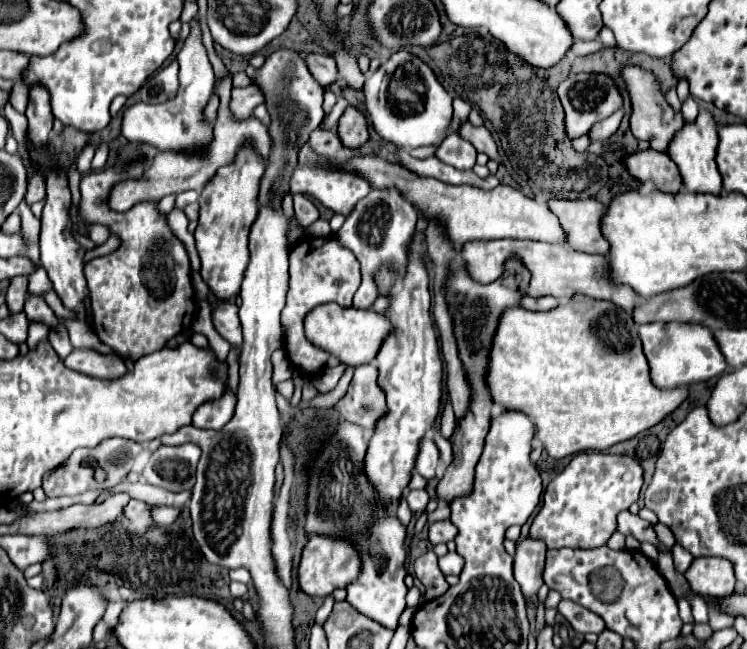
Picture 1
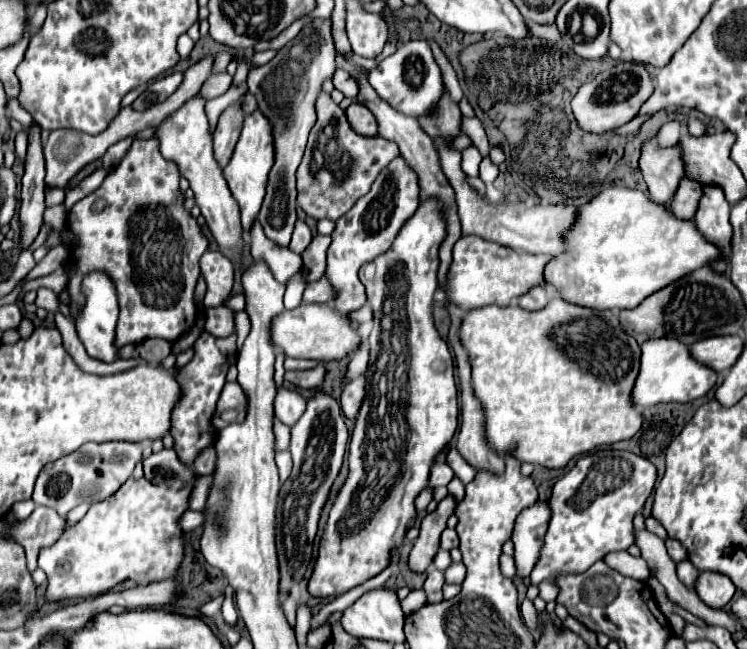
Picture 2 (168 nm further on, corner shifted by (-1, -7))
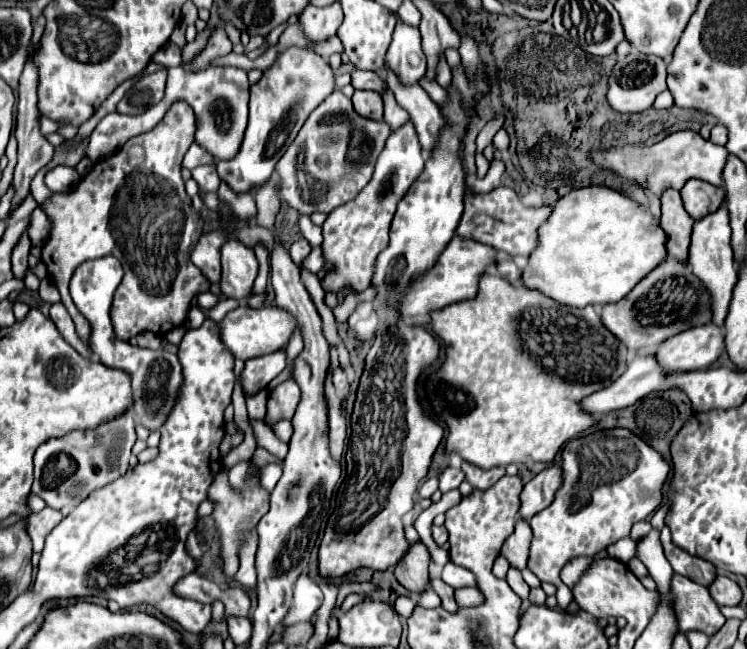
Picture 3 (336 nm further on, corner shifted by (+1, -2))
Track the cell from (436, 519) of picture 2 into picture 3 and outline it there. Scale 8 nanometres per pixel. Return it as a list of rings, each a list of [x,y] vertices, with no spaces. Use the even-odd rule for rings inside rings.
[[[417,541],[409,547],[405,557],[397,563],[395,577],[409,591],[419,593],[429,585],[429,573],[427,573],[429,563],[431,563],[431,555],[427,545],[423,541]]]

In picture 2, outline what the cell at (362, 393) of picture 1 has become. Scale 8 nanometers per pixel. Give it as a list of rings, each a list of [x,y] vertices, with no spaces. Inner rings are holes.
[[[359,378],[359,380],[351,380],[345,388],[343,388],[343,394],[341,394],[341,410],[347,418],[355,418],[357,410],[361,408],[361,398],[365,396],[365,380]]]

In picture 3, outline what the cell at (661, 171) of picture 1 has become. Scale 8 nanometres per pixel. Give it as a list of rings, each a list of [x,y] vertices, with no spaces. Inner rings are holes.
[[[689,179],[685,183],[685,187],[681,189],[681,199],[683,199],[685,211],[693,219],[701,219],[707,213],[713,213],[715,209],[721,207],[723,189],[713,187],[709,183],[705,183],[705,181],[699,181],[699,179]]]

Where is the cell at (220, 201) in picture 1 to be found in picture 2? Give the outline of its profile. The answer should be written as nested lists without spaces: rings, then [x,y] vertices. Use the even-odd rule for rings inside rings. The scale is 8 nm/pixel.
[[[255,110],[253,114],[247,114],[239,142],[235,146],[235,152],[233,152],[233,158],[223,168],[223,178],[227,180],[229,190],[241,208],[241,222],[243,222],[245,234],[249,232],[249,228],[257,216],[257,210],[261,208],[261,202],[265,198],[267,176],[269,176],[273,162],[275,162],[275,148],[273,148],[271,122],[265,118],[265,114],[261,110]]]

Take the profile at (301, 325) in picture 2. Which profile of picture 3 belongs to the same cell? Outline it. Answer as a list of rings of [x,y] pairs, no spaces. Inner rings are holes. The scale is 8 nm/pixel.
[[[239,305],[231,313],[227,313],[227,317],[219,323],[219,327],[221,327],[221,341],[227,345],[227,349],[231,349],[231,353],[237,359],[243,359],[243,361],[285,349],[293,333],[301,331],[295,317],[291,317],[291,313],[287,313],[285,309],[279,309],[277,305],[263,305],[261,309]]]

